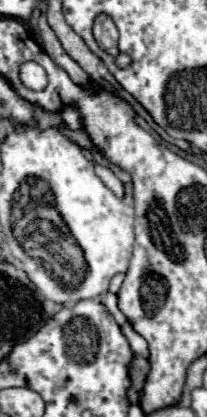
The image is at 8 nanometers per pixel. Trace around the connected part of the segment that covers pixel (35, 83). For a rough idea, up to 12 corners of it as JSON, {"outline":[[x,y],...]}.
{"outline":[[33,61],[21,67],[21,81],[41,91],[47,85],[45,69]]}

